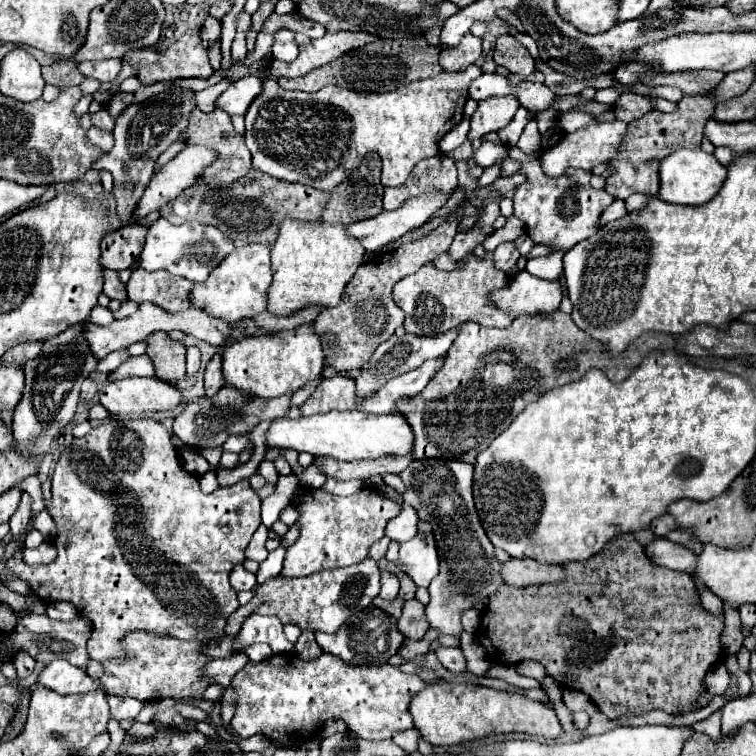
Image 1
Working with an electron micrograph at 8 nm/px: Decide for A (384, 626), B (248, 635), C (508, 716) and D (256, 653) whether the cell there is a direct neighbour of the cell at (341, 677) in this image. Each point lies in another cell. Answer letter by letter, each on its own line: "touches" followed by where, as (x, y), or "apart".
A: touches (351, 663)
B: touches (284, 653)
C: touches (409, 706)
D: touches (261, 660)

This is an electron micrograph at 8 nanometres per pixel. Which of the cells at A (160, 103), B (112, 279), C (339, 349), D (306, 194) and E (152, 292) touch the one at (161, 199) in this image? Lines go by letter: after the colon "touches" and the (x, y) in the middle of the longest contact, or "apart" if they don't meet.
A: touches (141, 196)
B: apart
C: apart
D: touches (178, 194)
E: apart

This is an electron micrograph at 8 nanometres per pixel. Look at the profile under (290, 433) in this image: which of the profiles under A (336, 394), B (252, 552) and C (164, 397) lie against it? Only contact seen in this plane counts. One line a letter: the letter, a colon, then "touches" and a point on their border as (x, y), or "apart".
A: touches (329, 411)
B: apart
C: apart

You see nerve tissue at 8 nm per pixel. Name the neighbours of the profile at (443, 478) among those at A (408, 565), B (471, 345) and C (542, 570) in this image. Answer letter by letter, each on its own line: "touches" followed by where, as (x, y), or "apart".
A: touches (438, 557)
B: touches (444, 459)
C: touches (501, 574)

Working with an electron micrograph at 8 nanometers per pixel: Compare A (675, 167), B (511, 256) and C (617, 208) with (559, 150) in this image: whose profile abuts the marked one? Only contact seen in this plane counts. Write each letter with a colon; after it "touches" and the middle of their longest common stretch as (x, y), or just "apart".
A: apart
B: apart
C: apart

